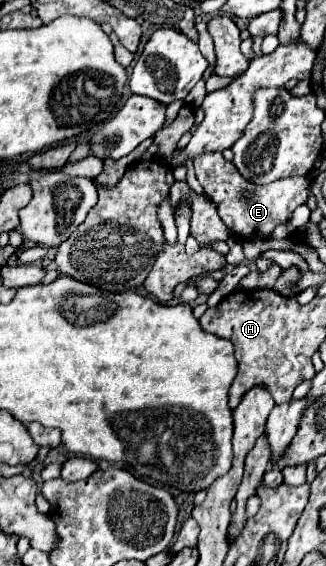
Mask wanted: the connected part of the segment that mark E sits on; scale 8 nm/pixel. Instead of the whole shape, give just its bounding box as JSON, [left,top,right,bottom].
[194,151,308,239]

